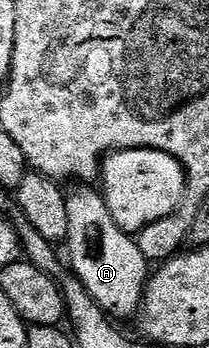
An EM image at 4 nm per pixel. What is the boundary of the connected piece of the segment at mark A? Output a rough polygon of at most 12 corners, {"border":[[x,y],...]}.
{"border":[[104,193],[67,197],[72,273],[110,319],[134,317],[151,277]]}

